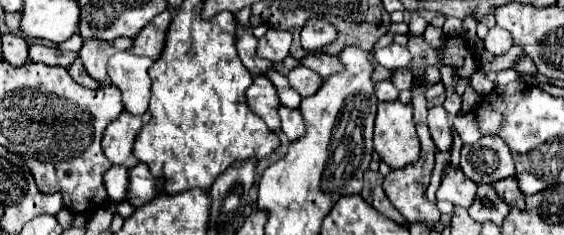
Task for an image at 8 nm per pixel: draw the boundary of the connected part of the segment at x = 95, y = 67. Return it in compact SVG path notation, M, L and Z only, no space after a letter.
M118 38L116 42L102 42L102 40L84 40L82 50L78 52L86 72L100 84L106 82L108 74L106 74L106 62L110 60L110 56L114 56L120 50L128 50L132 46L132 40L126 38Z

